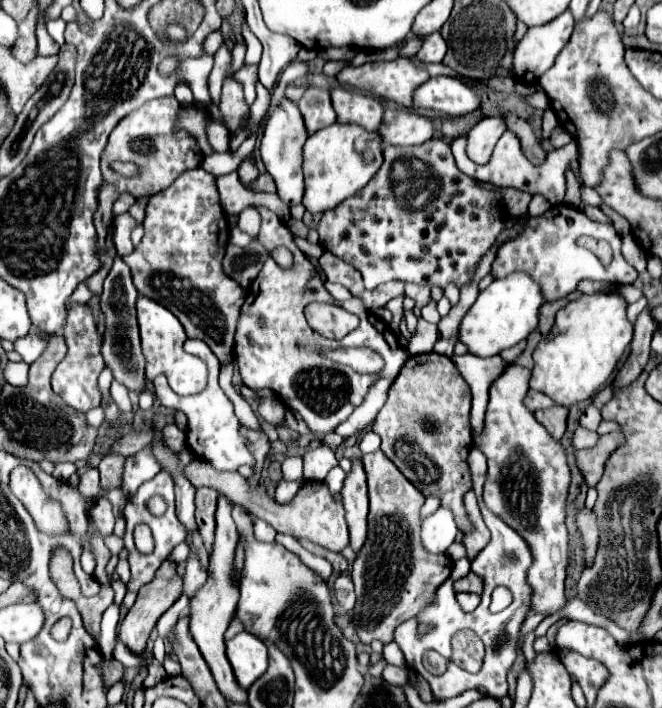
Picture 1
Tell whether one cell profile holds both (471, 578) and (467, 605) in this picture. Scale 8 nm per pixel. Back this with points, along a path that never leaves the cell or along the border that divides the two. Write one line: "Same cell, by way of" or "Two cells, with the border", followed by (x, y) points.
Two cells, with the border (456, 593), (466, 592), (481, 595)

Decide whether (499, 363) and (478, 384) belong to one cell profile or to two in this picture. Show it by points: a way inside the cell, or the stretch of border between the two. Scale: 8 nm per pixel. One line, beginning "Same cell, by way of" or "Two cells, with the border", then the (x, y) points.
Same cell, by way of (488, 374)

